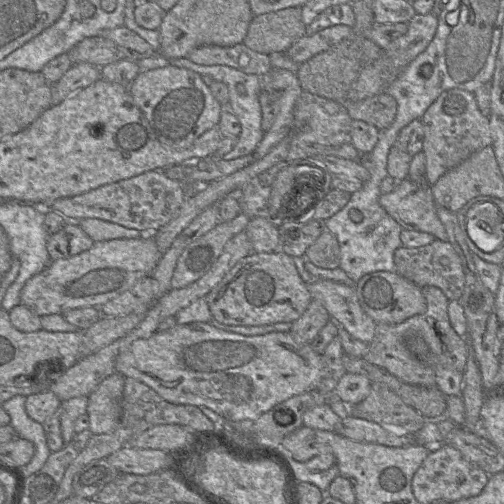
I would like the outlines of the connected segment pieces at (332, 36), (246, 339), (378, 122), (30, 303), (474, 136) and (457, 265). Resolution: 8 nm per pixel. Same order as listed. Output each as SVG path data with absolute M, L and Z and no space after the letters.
M347 25L332 26L313 35L301 37L286 54L294 63L300 65L349 38L352 34L352 27Z
M193 322L134 341L119 353L116 372L134 378L172 404L207 407L224 420L257 420L285 400L317 390L323 354L297 342L290 332L243 336Z
M386 93L360 101L346 101L344 104L352 120L371 124L379 131L393 123L397 112L396 100Z
M152 234L132 239L94 242L93 246L71 258L50 261L40 273L31 277L20 292L20 304L36 315L63 314L85 307L100 308L130 289L139 279L151 276L162 257Z
M457 88L442 92L425 111L421 121L424 129L422 152L431 186L476 151L492 146L489 119L480 112L472 92Z
M435 239L432 243L418 248L401 246L394 253L394 263L396 273L418 287L435 286L443 291L449 301L461 299L465 288L465 273L461 259L449 241Z

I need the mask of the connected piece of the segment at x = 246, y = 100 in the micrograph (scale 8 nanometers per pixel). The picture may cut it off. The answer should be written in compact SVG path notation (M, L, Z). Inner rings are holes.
M187 58L167 60L167 63L172 66L194 71L202 77L209 76L213 80L222 82L228 87L229 97L227 109L238 119L241 131L234 148L224 155L222 159L230 161L253 154L265 134L261 127L262 113L259 103L260 77L253 74L245 74L239 70L224 65L198 65Z

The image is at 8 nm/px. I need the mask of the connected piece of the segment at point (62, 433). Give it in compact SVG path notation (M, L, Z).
M80 396L62 401L59 408L49 417L43 427L51 452L63 449L73 438L76 419L87 413L88 397Z

